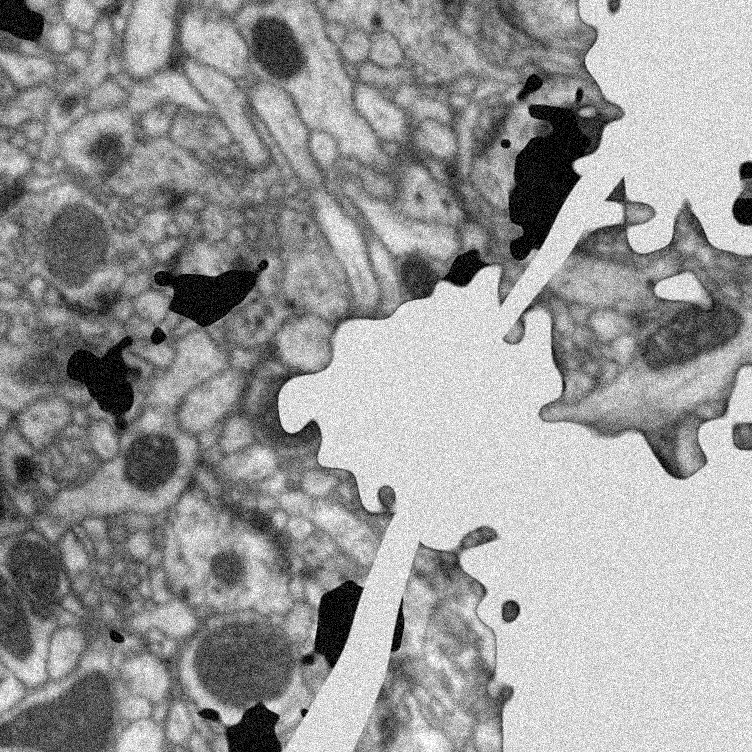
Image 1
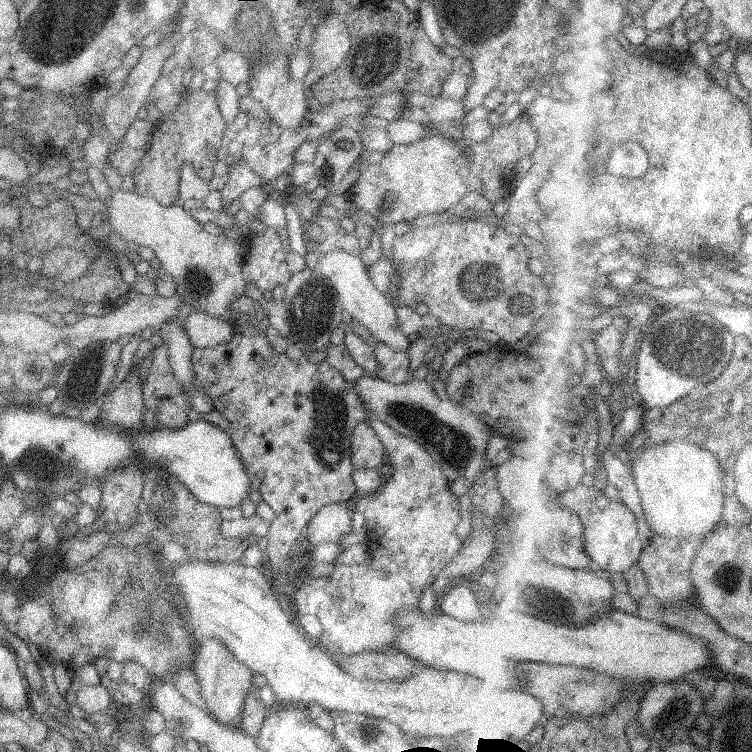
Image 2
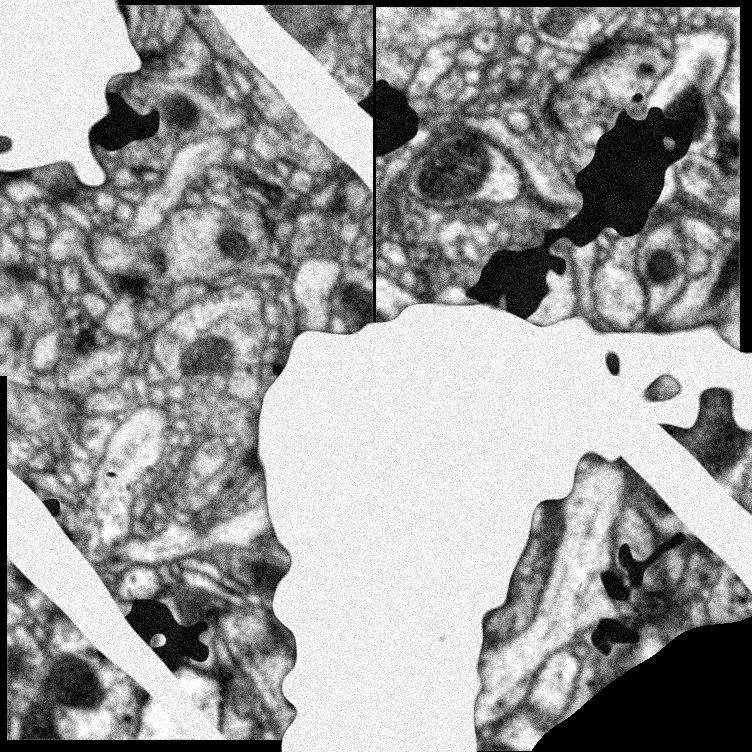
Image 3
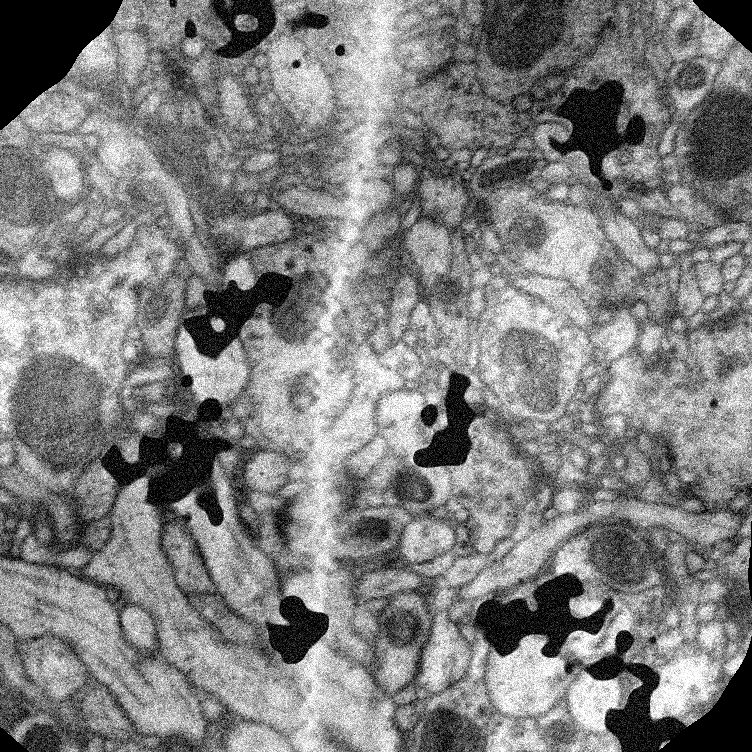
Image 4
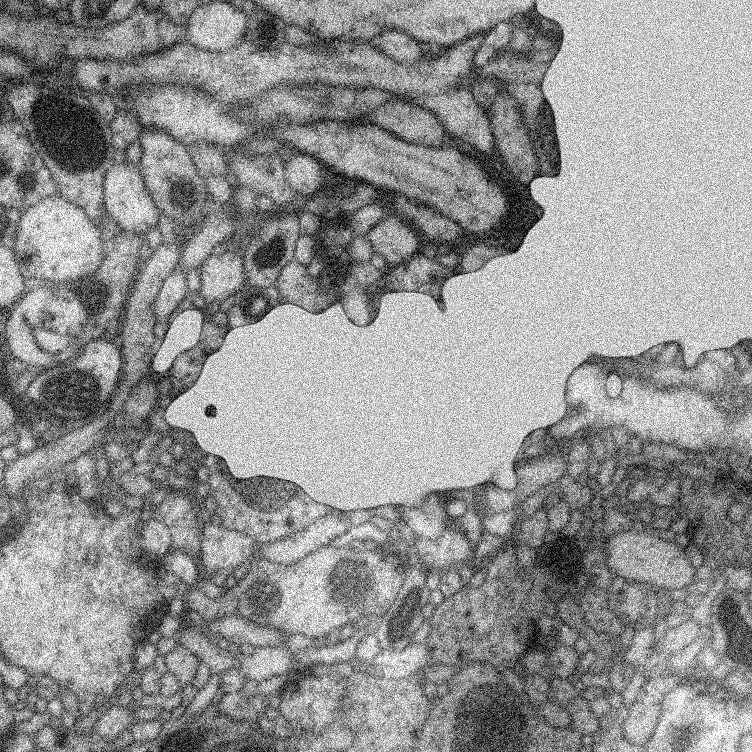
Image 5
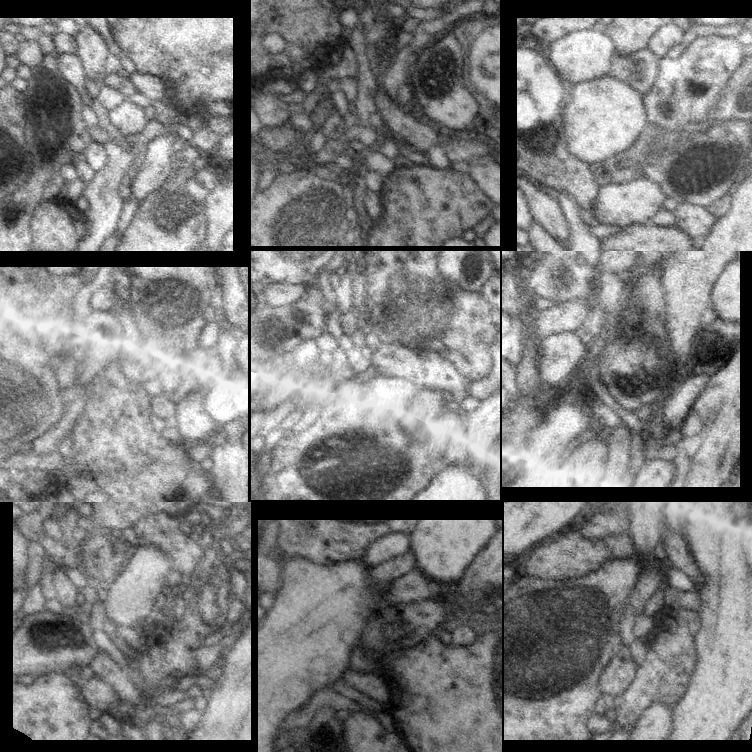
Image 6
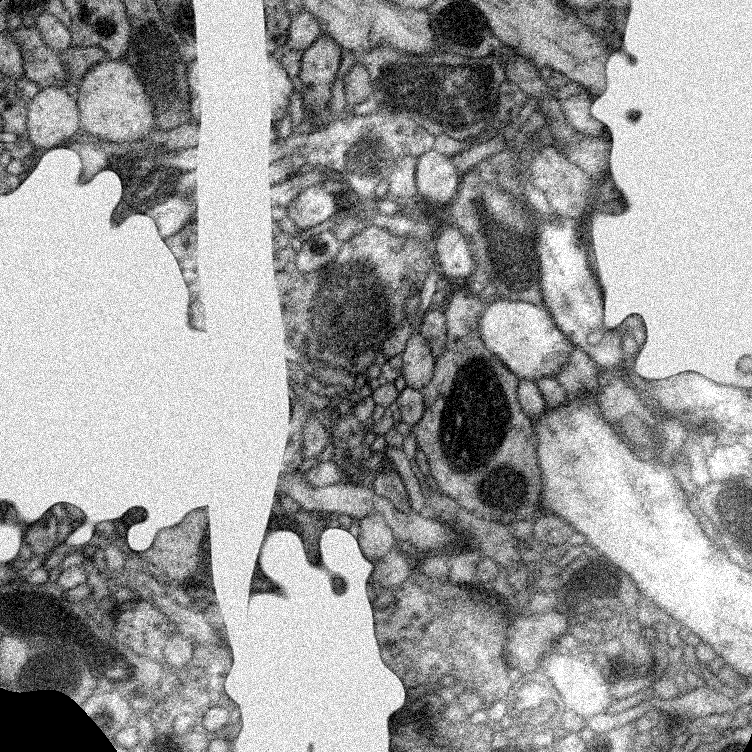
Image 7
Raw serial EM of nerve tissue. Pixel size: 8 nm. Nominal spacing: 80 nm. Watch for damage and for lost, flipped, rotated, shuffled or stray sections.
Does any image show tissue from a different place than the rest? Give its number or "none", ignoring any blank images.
1

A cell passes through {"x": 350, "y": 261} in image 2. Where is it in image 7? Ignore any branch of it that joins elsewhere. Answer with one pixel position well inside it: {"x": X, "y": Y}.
{"x": 375, "y": 539}

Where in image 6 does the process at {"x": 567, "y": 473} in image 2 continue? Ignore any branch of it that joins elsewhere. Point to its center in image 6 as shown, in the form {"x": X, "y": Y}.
{"x": 488, "y": 173}

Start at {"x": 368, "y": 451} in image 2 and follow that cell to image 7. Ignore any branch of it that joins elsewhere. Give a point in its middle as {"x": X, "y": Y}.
{"x": 417, "y": 363}

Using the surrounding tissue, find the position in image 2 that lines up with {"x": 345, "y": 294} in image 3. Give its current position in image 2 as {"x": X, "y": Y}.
{"x": 322, "y": 296}

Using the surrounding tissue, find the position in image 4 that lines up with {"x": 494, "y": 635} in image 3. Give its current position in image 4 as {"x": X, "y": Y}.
{"x": 207, "y": 604}

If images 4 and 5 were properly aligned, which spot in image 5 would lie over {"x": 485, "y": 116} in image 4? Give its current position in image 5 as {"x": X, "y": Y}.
{"x": 461, "y": 635}

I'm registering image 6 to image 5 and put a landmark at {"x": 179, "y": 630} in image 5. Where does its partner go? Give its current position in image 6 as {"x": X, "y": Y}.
{"x": 161, "y": 130}

